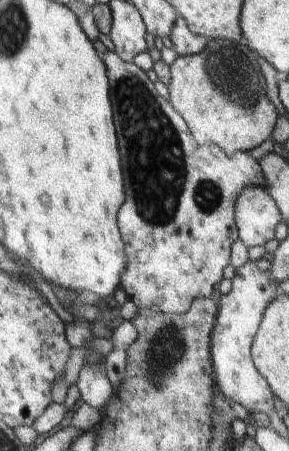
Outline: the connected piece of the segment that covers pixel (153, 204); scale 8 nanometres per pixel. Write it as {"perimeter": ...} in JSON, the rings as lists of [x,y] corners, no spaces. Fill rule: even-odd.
{"perimeter":[[[105,53],[103,65],[109,79],[109,101],[113,111],[115,135],[119,145],[121,175],[125,183],[125,201],[117,211],[117,229],[125,247],[125,271],[121,287],[127,299],[137,309],[151,309],[163,315],[183,315],[195,299],[209,299],[223,279],[223,269],[229,265],[231,245],[237,241],[235,203],[243,189],[267,189],[259,161],[249,153],[233,153],[231,157],[217,145],[199,147],[191,137],[185,121],[173,105],[159,97],[153,87],[153,77],[131,63],[125,63],[117,53]]]}

